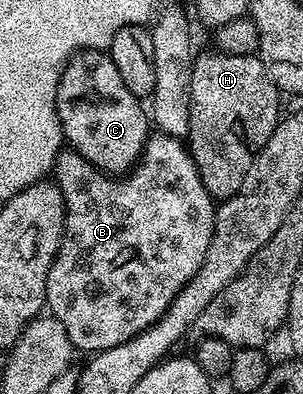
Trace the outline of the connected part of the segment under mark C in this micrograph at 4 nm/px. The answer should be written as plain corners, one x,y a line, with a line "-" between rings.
82,50
74,52
73,57
65,63
63,74
57,87
57,113
61,123
62,137
68,147
78,152
87,162
106,174
125,174
136,164
145,144
151,135
151,120
141,109
142,101
127,90
115,62
105,50

